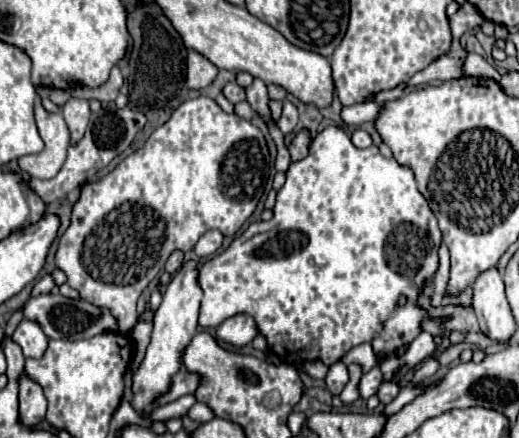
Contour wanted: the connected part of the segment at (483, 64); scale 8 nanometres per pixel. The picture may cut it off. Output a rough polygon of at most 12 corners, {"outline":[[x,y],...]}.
{"outline":[[470,53],[464,73],[500,81],[500,73],[480,55]]}

